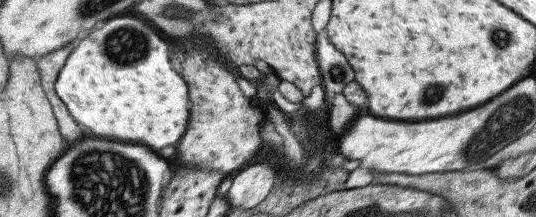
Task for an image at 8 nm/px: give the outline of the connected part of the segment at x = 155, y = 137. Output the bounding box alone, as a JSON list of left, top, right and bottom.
[54,16,189,151]

